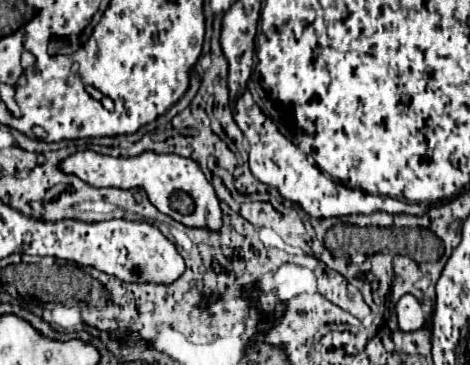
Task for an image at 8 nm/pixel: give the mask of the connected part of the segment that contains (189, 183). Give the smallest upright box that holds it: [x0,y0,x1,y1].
[61,151,221,231]

